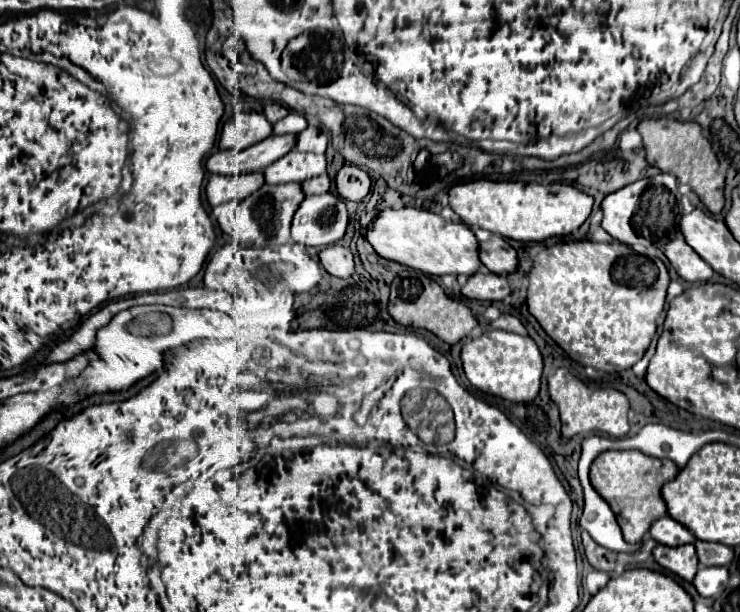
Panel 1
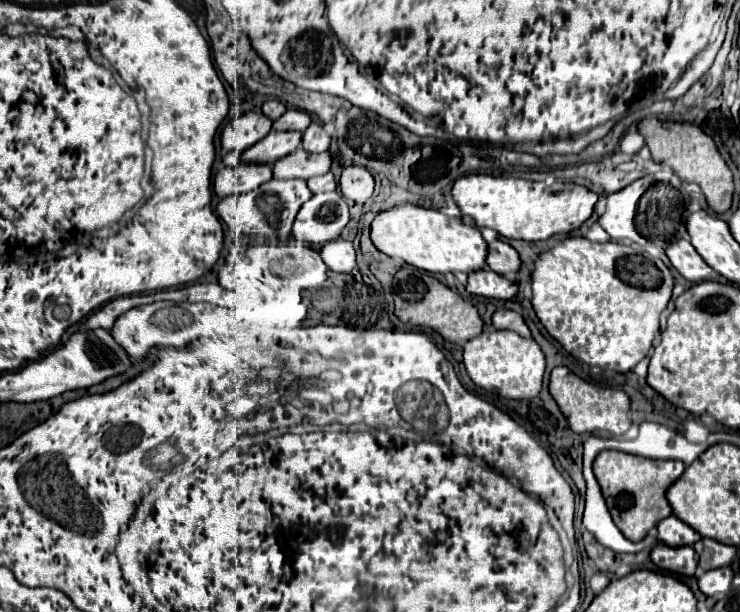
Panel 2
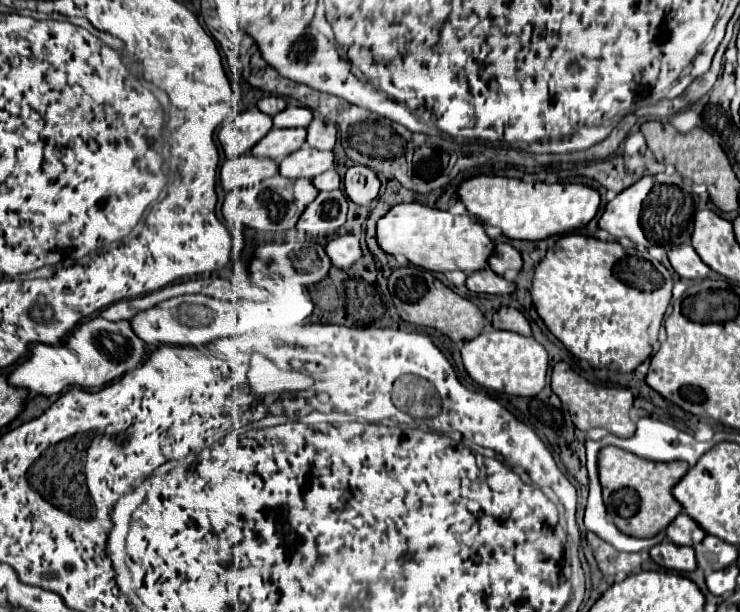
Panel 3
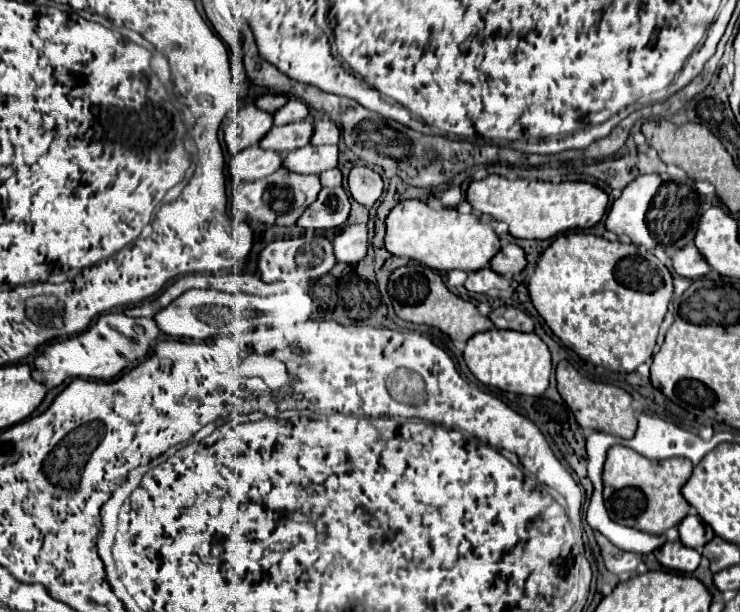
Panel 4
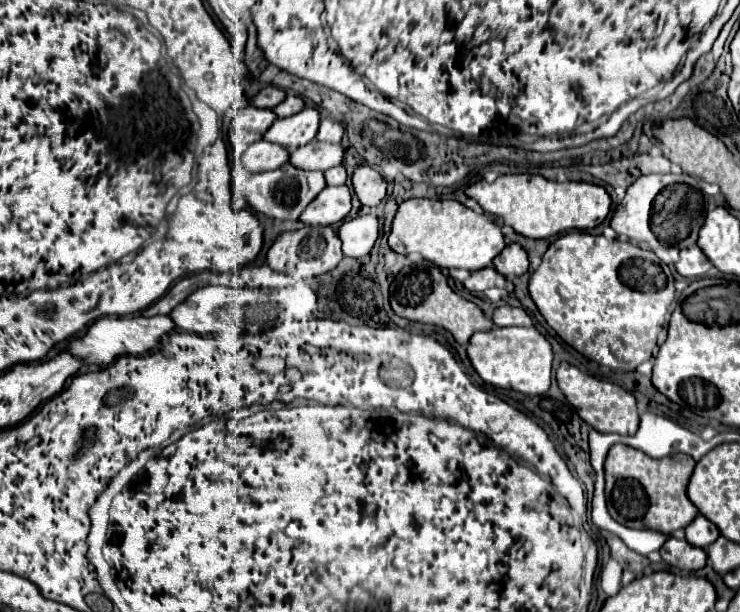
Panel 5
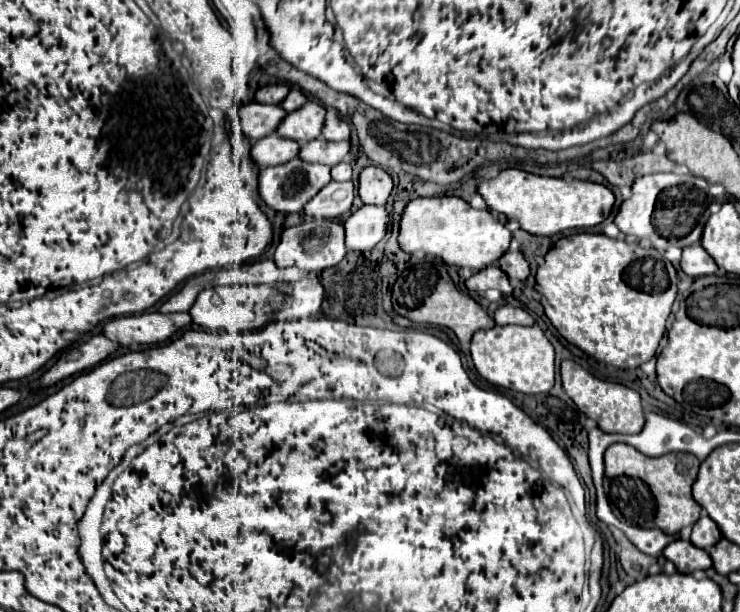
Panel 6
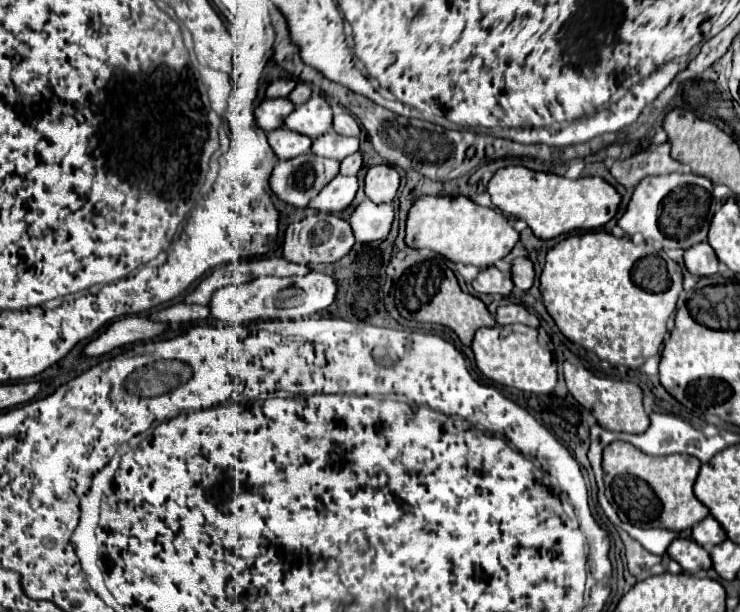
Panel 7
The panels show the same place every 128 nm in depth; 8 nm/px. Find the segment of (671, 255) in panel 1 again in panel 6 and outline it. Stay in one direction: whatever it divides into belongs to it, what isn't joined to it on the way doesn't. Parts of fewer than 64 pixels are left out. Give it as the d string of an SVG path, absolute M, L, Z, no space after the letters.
M692 244L692 246L684 248L680 268L692 278L708 276L708 274L716 274L718 272L716 262L712 260L712 256L708 256L708 252L702 248L702 244Z

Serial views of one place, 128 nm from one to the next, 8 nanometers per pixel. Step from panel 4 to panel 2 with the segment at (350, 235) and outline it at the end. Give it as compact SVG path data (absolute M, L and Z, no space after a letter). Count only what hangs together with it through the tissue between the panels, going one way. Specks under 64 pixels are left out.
M332 240L322 248L322 260L326 262L326 266L332 272L352 272L352 268L356 266L356 252L354 252L354 244L348 240Z

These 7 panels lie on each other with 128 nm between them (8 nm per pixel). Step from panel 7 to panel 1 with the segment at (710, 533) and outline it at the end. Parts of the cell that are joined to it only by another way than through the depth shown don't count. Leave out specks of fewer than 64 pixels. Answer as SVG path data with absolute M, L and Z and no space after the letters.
M664 516L664 518L656 520L650 528L650 534L656 542L668 544L668 546L680 546L680 544L696 542L694 534L690 530L686 530L680 522L672 520L670 516Z

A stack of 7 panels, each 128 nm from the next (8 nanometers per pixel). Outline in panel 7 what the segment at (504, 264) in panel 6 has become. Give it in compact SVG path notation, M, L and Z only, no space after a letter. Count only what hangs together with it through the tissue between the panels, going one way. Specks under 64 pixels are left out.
M516 258L512 262L512 282L520 290L530 290L534 284L534 266L528 258Z

